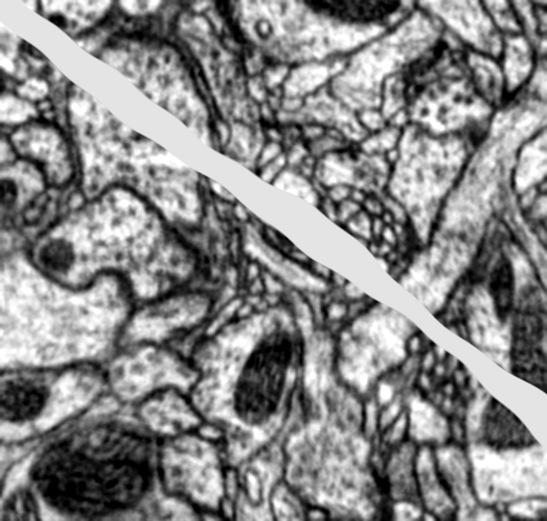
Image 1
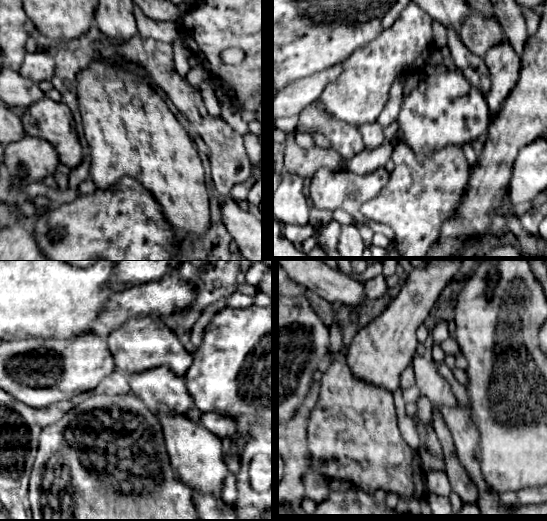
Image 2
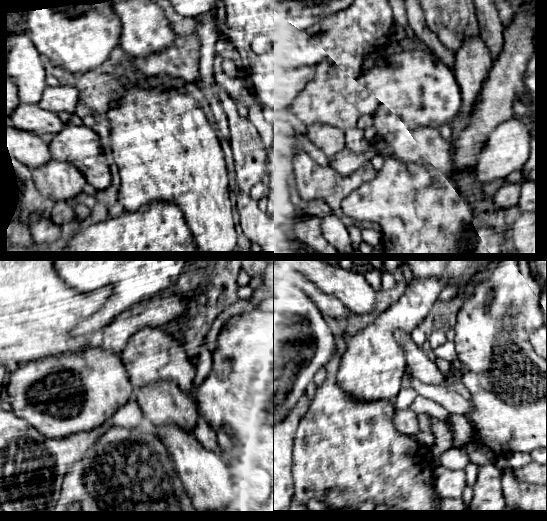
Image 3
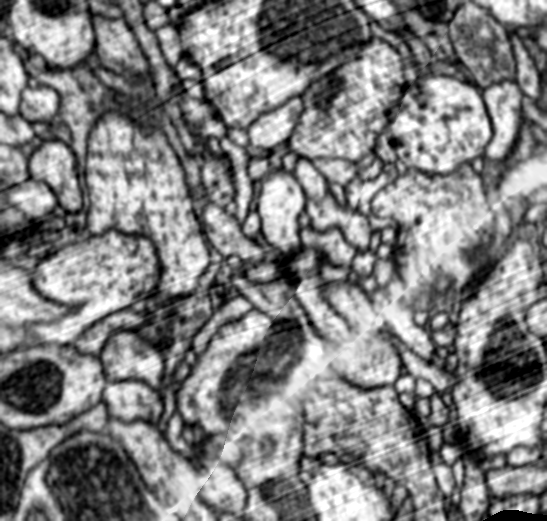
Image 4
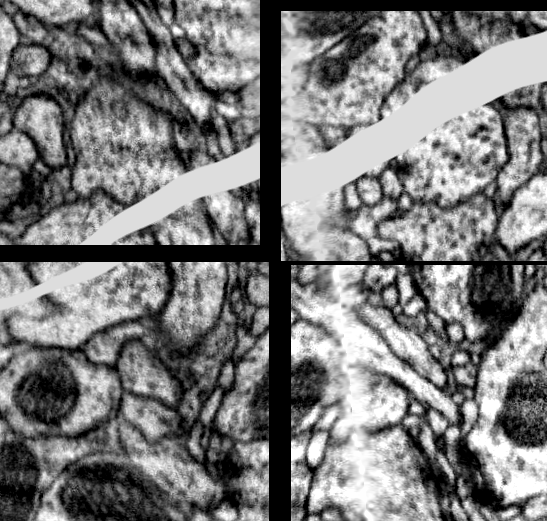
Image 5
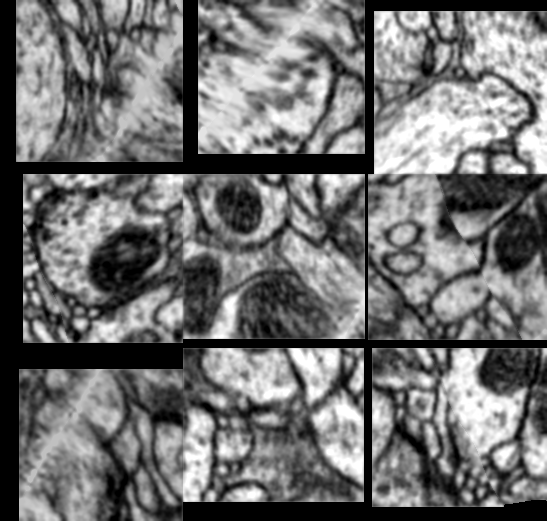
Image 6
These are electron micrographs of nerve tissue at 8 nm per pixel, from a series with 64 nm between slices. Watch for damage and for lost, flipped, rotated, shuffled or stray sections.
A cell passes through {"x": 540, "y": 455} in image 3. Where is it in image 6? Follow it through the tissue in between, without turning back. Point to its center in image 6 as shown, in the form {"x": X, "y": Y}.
{"x": 506, "y": 458}

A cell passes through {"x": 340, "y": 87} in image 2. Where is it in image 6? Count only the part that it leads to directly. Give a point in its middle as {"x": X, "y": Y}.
{"x": 533, "y": 255}

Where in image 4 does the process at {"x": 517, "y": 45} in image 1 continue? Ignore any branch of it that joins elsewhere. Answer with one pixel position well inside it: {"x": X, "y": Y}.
{"x": 503, "y": 101}

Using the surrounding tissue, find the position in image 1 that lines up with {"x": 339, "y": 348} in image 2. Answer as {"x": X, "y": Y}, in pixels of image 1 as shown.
{"x": 318, "y": 349}

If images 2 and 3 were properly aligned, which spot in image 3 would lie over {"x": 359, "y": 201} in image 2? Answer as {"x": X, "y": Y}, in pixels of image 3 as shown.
{"x": 344, "y": 194}

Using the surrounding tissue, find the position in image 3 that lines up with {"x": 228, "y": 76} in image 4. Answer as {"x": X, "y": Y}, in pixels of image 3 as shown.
{"x": 261, "y": 58}

